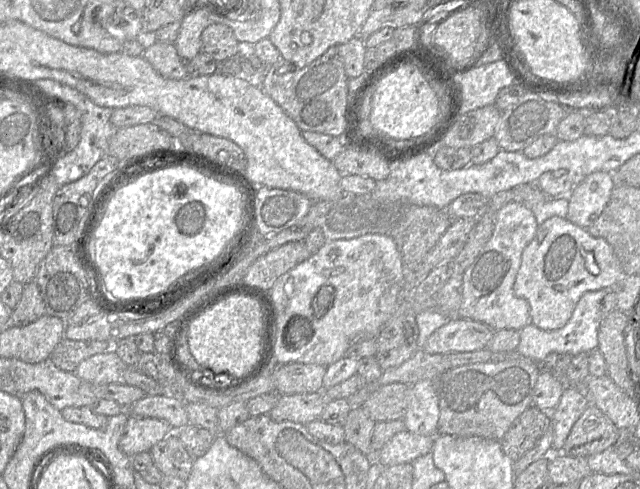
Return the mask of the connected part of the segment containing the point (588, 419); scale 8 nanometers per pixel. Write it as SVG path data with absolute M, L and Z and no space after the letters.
M589 404L573 425L562 448L562 453L588 457L614 447L619 430L595 405Z

